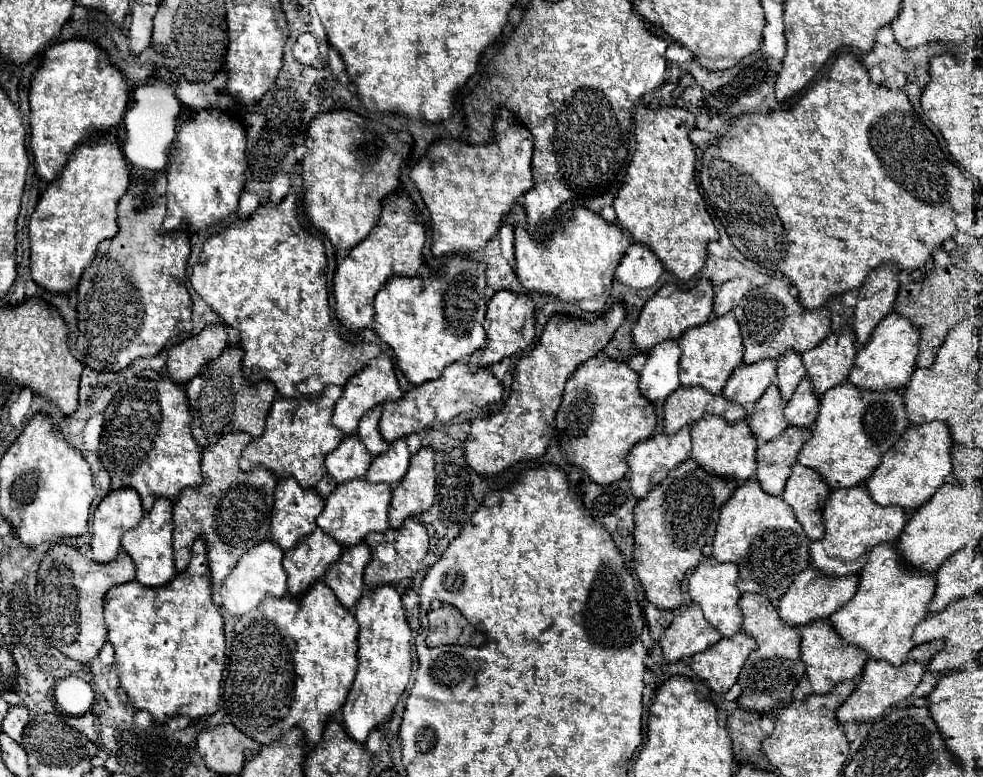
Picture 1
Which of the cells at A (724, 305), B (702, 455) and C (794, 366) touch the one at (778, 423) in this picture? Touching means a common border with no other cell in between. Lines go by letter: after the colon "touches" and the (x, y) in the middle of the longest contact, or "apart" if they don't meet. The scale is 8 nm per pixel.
A: apart
B: touches (751, 432)
C: touches (779, 392)

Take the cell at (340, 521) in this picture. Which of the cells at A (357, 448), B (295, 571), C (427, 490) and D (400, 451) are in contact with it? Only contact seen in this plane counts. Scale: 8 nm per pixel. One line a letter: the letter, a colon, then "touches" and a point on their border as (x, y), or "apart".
A: touches (350, 480)
B: touches (330, 536)
C: touches (388, 507)
D: touches (377, 483)

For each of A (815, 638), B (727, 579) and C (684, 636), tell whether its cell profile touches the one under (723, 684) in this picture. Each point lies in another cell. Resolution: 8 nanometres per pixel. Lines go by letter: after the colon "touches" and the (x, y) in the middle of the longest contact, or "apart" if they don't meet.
A: apart
B: touches (732, 636)
C: touches (707, 648)

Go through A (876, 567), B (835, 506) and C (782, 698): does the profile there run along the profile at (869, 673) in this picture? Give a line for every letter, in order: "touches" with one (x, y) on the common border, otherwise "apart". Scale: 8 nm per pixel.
A: touches (892, 664)
B: apart
C: apart

